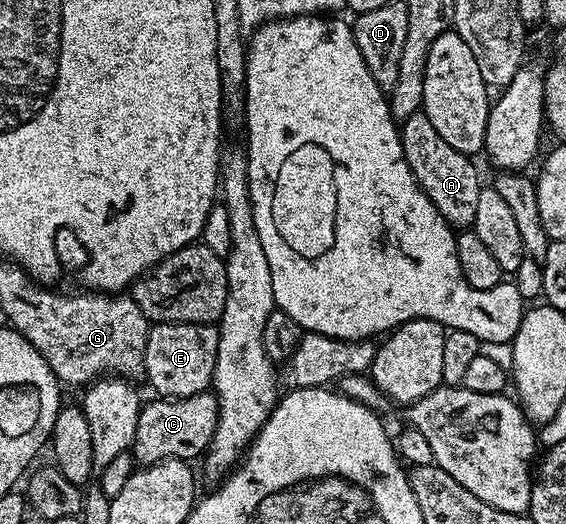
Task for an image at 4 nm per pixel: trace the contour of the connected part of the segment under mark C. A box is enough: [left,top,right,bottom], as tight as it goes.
[130,391,218,466]

